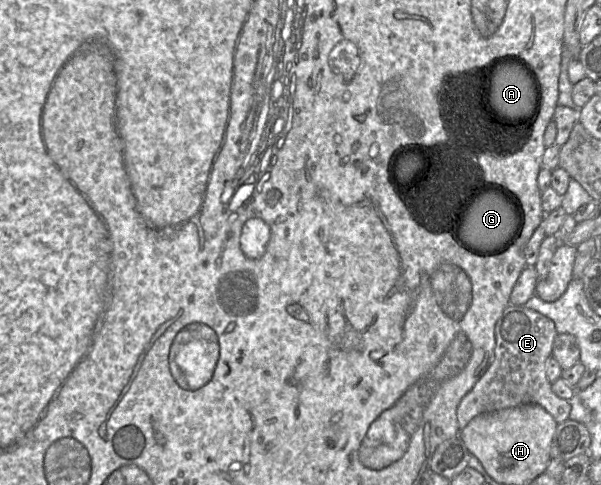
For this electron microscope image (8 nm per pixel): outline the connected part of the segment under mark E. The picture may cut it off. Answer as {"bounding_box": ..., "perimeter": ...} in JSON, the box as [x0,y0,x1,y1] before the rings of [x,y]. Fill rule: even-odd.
{"bounding_box":[457,304,571,431],"perimeter":[[[509,304],[495,324],[494,358],[488,369],[457,407],[457,422],[461,431],[475,416],[523,404],[543,407],[557,423],[569,419],[571,405],[558,397],[546,376],[546,360],[552,356],[557,335],[554,322],[525,306]]]}

